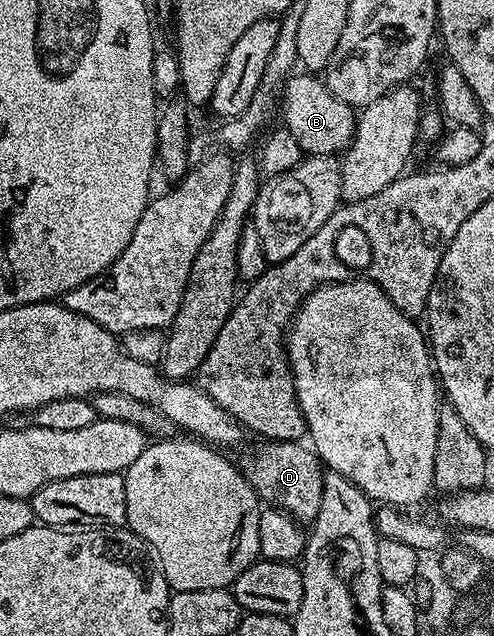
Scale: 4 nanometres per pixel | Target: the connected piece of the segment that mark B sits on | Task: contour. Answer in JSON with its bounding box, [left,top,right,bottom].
[280,75,355,157]

